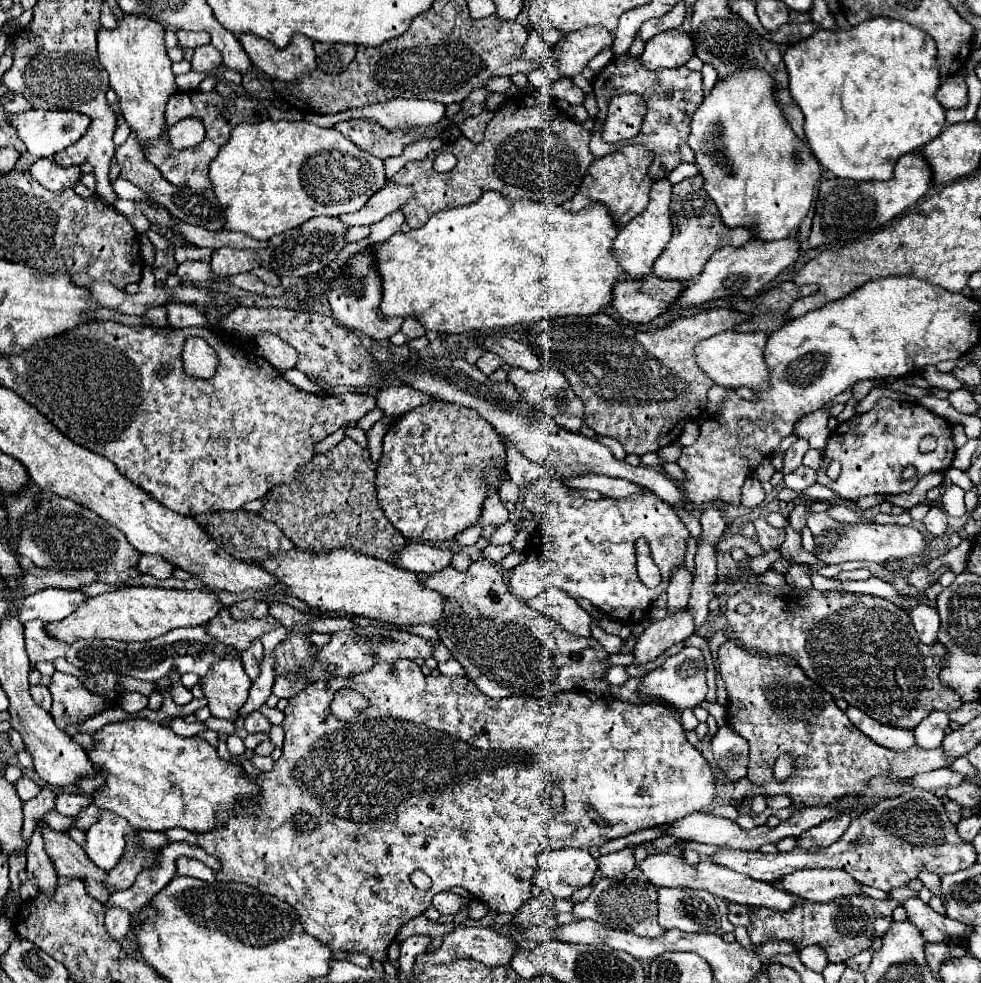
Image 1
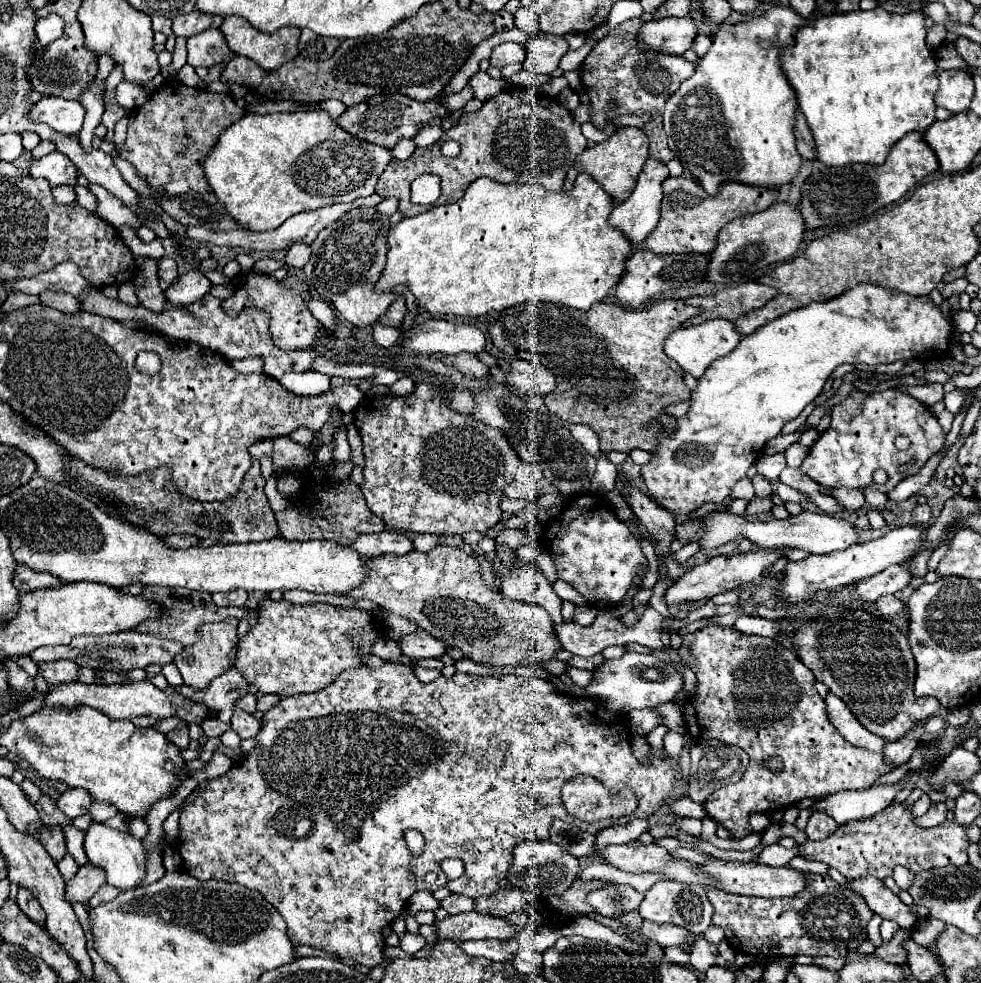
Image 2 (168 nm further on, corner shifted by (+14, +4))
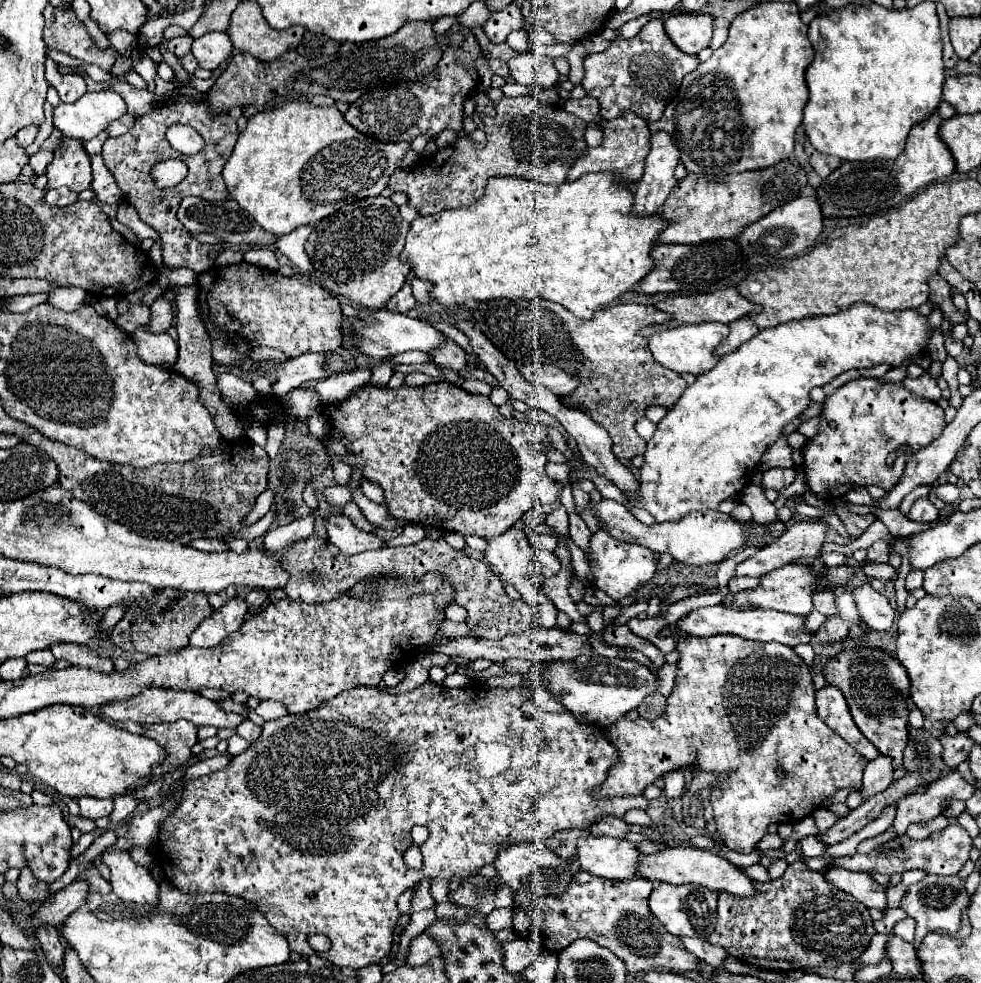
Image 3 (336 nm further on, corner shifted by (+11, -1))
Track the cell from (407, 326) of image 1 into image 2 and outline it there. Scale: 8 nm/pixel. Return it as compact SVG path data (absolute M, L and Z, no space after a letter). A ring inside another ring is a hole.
M398 296L398 298L390 304L388 312L380 318L380 322L382 322L384 326L400 326L402 320L404 320L404 316L406 316L406 300L404 300L404 296Z

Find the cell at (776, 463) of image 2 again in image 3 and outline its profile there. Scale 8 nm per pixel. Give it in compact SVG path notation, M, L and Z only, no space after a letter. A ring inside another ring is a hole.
M771 467L771 469L767 469L767 471L763 473L761 483L763 483L765 489L775 489L775 491L779 491L779 489L783 489L785 485L793 483L793 479L795 479L795 469Z

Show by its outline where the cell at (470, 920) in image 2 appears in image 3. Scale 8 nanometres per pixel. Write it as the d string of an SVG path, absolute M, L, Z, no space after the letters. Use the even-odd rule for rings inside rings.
M421 933L419 937L415 937L411 941L411 949L409 949L409 955L407 955L407 965L423 965L431 957L439 957L439 955L441 955L439 943L435 943L435 939L431 939L431 935Z

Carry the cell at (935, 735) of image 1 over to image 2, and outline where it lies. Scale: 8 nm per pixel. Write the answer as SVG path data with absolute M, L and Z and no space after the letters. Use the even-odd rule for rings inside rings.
M908 734L908 738L900 738L900 742L886 742L882 750L884 762L892 768L898 768L910 760L916 746L918 746L918 740L914 740L912 734Z

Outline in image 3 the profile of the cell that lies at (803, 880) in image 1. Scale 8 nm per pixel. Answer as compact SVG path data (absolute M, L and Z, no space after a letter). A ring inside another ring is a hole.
M691 845L667 847L655 855L643 855L641 865L639 865L639 877L651 879L651 881L657 879L657 881L673 883L673 885L695 883L695 885L707 887L711 891L719 891L719 893L725 891L729 895L743 897L743 899L757 895L757 883L745 871L741 871L737 865L729 863L727 859L723 859L721 855L717 855L713 851L701 851L701 849L691 847Z

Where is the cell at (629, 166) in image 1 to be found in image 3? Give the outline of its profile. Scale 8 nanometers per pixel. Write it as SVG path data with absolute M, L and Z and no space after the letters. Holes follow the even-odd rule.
M625 113L613 121L607 121L601 125L605 131L605 139L599 147L595 149L587 149L577 163L571 167L567 179L575 181L579 179L583 173L601 173L601 171L609 171L613 173L623 185L633 185L641 179L643 175L643 167L645 167L645 157L649 155L649 147L651 147L651 133L647 129L647 121L633 115L633 113Z

